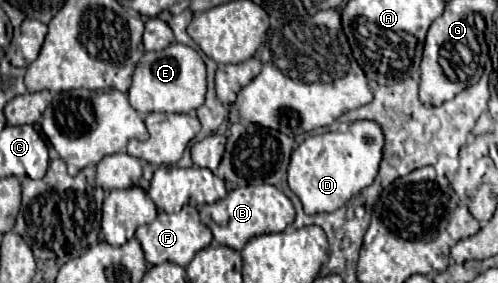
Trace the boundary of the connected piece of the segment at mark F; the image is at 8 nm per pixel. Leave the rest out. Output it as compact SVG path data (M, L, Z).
M184 206L180 212L176 214L166 214L166 212L158 212L158 218L152 224L140 226L136 230L136 238L142 244L144 256L150 264L164 264L164 262L174 262L178 266L188 266L190 260L194 258L194 254L206 246L210 246L212 242L212 232L210 228L206 228L200 218L198 218L198 210L194 206Z

